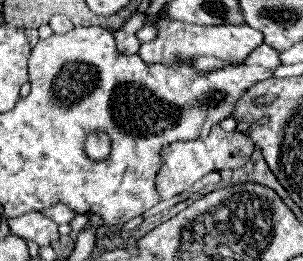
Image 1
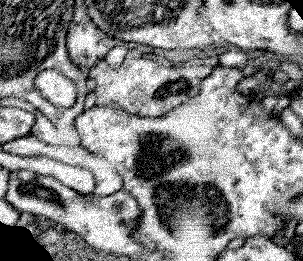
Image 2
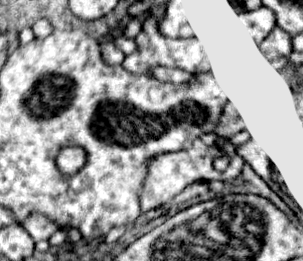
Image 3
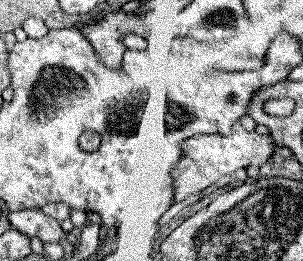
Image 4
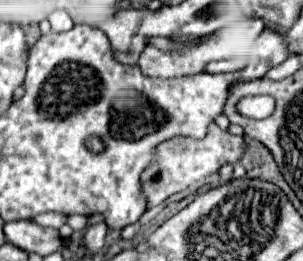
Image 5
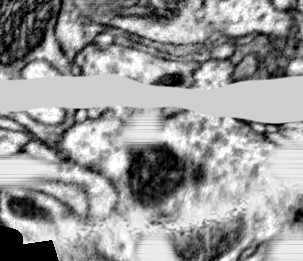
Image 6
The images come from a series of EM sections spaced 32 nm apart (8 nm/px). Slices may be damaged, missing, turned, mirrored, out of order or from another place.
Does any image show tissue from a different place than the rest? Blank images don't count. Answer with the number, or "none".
none

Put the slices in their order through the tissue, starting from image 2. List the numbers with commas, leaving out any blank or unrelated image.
2, 6, 5, 4, 1, 3

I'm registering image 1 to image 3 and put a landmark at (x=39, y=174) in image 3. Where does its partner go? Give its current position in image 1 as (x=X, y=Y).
(x=65, y=163)

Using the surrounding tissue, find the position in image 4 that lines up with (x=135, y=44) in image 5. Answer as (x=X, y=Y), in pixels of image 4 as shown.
(x=118, y=46)

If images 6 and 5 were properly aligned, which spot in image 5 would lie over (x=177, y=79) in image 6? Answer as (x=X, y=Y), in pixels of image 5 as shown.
(x=150, y=184)

